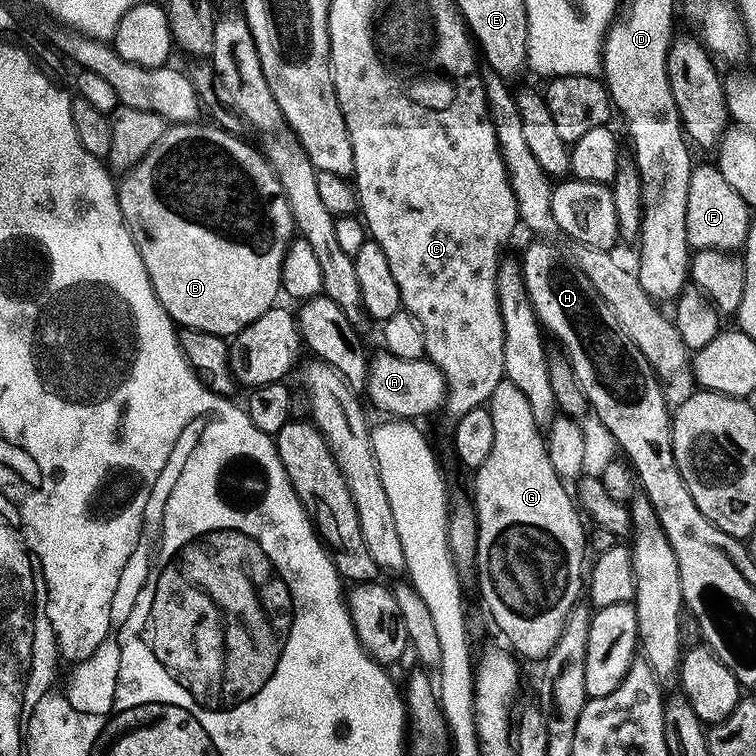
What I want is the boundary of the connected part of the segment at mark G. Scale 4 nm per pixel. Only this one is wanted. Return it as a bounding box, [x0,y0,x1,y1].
[474,378,586,662]

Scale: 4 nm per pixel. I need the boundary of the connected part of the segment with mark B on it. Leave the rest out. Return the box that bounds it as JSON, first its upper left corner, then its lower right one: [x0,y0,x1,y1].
[116,124,296,338]

